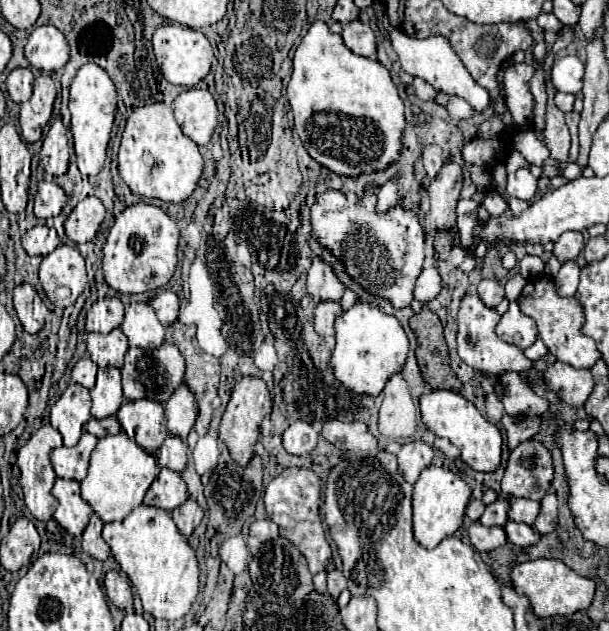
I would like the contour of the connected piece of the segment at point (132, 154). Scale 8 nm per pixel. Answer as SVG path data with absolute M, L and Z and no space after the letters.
M153 103L139 107L129 115L119 147L119 175L131 193L147 199L181 203L193 193L201 173L203 157L199 147L183 135L171 107L165 103Z

